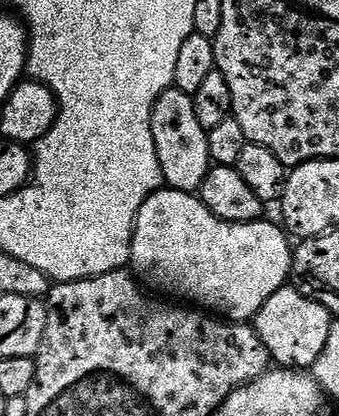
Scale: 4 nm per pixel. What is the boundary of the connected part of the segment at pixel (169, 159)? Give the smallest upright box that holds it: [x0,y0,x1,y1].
[151,88,211,194]

